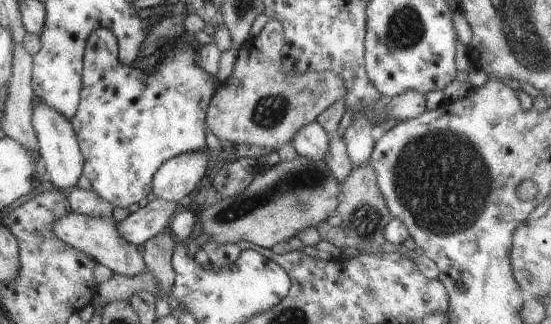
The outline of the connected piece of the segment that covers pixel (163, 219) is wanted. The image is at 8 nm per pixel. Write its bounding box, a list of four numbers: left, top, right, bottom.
[114,198,175,246]

